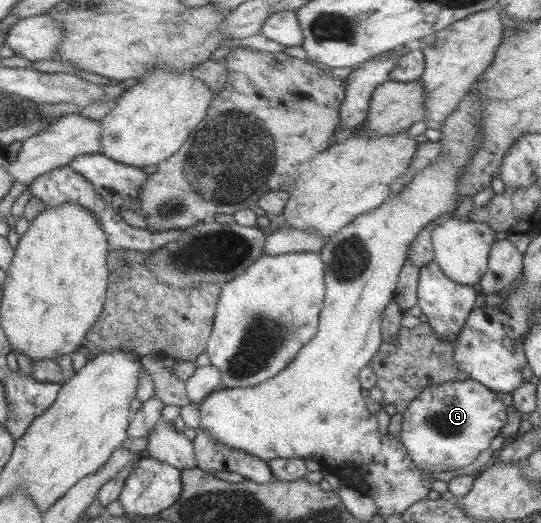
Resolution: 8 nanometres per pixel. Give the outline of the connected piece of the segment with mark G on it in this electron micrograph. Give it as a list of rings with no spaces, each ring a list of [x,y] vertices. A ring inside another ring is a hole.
[[[468,378],[463,381],[430,385],[422,389],[408,403],[402,416],[398,440],[409,460],[418,469],[429,473],[441,473],[467,467],[480,452],[488,448],[489,443],[499,435],[500,428],[507,420],[506,405],[498,399],[496,392]]]

